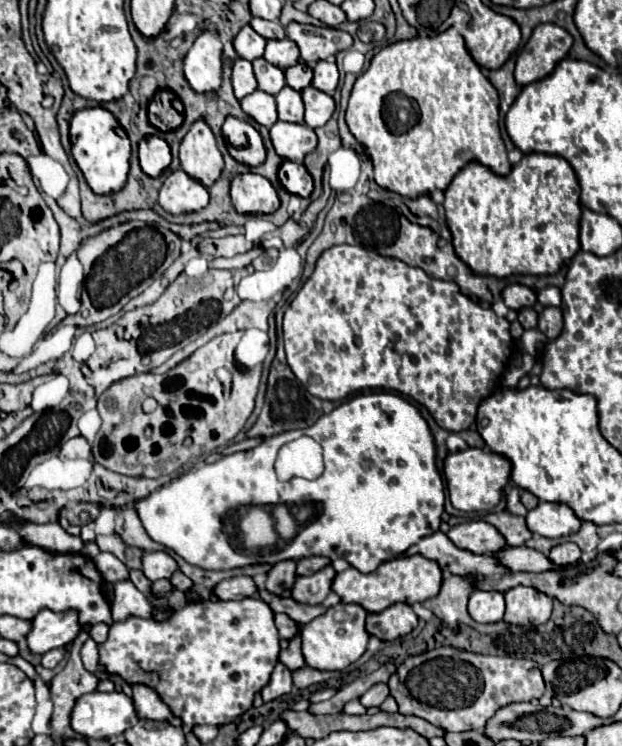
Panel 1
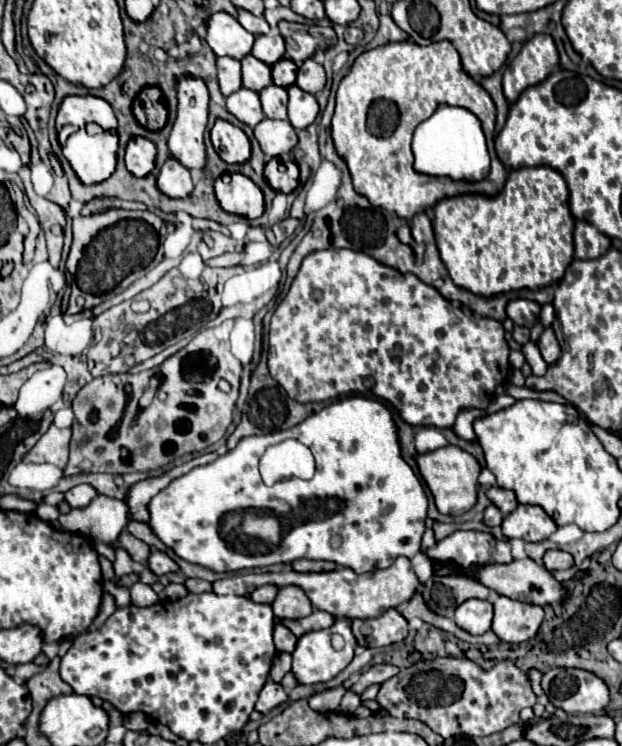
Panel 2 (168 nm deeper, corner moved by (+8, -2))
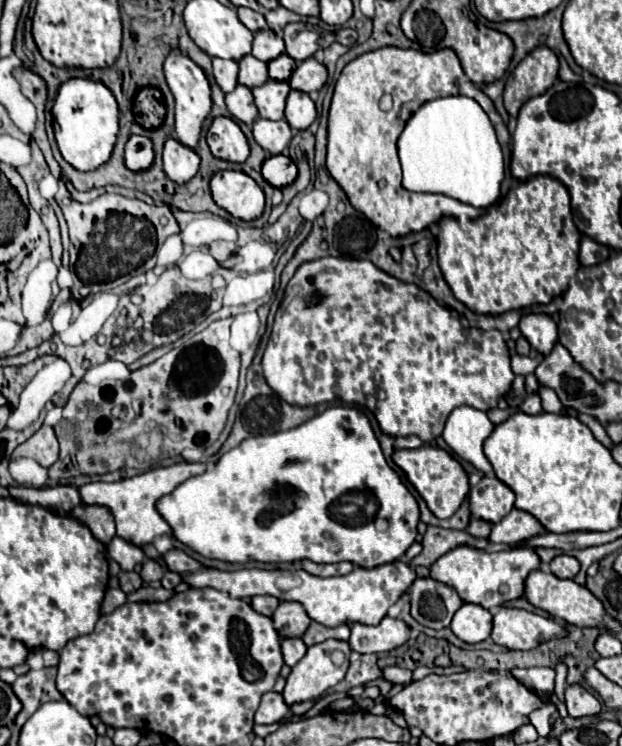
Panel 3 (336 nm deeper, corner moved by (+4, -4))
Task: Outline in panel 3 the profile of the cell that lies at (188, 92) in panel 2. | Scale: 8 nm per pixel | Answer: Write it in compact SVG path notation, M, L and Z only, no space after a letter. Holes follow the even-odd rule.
M172 49L166 55L164 75L166 75L166 83L174 95L174 101L176 101L176 137L180 137L180 141L184 141L184 145L192 145L192 149L196 149L200 131L202 131L202 123L208 117L210 107L212 107L210 83L208 83L204 71L190 57L186 57L180 49Z

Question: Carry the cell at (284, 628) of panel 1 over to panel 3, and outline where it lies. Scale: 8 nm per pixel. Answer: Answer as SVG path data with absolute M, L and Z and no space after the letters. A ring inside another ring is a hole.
M284 639L282 641L282 655L284 655L284 661L286 665L294 667L304 655L306 655L306 645L302 639Z

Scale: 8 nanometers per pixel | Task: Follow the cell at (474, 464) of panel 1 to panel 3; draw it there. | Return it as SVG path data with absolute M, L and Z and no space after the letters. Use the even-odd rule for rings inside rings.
M422 445L418 449L396 449L392 453L392 461L406 473L412 487L420 493L420 497L426 501L428 509L438 519L448 519L454 515L454 511L462 505L462 501L468 495L468 475L462 469L462 465L444 449L434 445Z

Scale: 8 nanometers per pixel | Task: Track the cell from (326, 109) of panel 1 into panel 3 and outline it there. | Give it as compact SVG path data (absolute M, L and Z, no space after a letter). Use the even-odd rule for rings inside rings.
M290 91L288 97L286 97L284 117L286 117L288 125L290 125L294 131L308 129L310 123L316 119L314 101L312 101L306 93L302 93L302 91Z

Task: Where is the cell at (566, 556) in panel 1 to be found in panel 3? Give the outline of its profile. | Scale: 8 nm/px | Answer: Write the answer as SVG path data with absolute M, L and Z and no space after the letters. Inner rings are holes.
M558 555L550 563L550 571L560 579L574 579L580 571L580 563L570 555Z

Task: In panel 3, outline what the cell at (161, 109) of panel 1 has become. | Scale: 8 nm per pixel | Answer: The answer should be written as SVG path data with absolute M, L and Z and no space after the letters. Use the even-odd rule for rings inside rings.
M144 87L136 93L134 117L136 117L136 123L142 125L144 129L156 129L162 125L166 117L166 107L164 107L160 89Z

